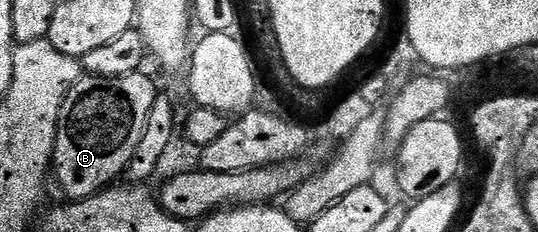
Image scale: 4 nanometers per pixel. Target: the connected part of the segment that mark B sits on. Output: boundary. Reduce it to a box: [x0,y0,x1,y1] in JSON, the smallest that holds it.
[52,71,158,199]

